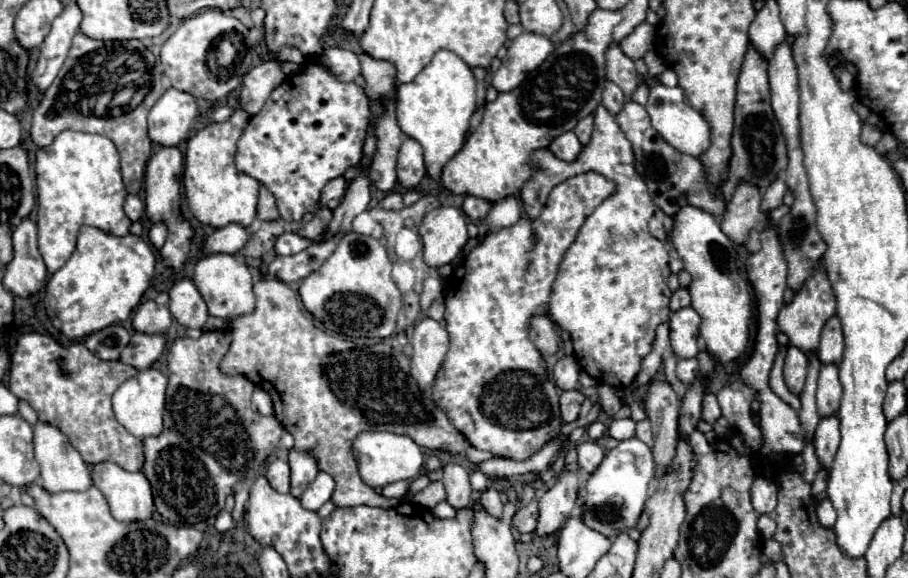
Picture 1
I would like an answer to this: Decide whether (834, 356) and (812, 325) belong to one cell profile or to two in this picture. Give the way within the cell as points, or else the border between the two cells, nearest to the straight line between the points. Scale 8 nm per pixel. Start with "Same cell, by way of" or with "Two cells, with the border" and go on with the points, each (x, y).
Two cells, with the border (817, 354), (822, 329), (824, 328), (824, 325), (828, 322), (828, 319), (831, 319), (833, 316), (836, 316)

